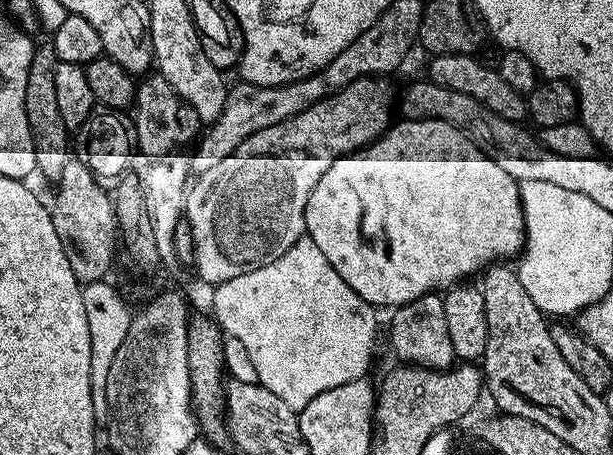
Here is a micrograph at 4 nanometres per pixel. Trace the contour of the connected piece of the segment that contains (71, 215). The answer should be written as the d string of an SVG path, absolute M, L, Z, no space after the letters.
M70 157L63 167L62 179L55 185L57 200L51 203L55 233L59 233L67 261L71 261L71 269L82 285L104 280L113 267L113 254L119 251L115 199L101 188L101 183L84 159Z

